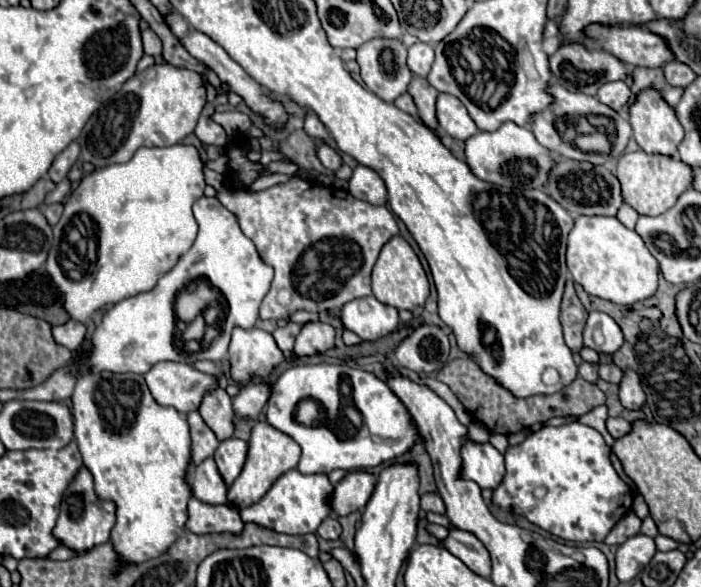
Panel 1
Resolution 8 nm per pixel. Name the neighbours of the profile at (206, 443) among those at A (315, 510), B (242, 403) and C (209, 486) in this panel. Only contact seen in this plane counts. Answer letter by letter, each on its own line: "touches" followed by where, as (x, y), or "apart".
A: apart
B: apart
C: touches (198, 464)

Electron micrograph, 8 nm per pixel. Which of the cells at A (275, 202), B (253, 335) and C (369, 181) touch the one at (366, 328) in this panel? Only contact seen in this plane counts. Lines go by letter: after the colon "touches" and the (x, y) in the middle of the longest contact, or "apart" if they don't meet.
A: touches (354, 299)
B: apart
C: apart

